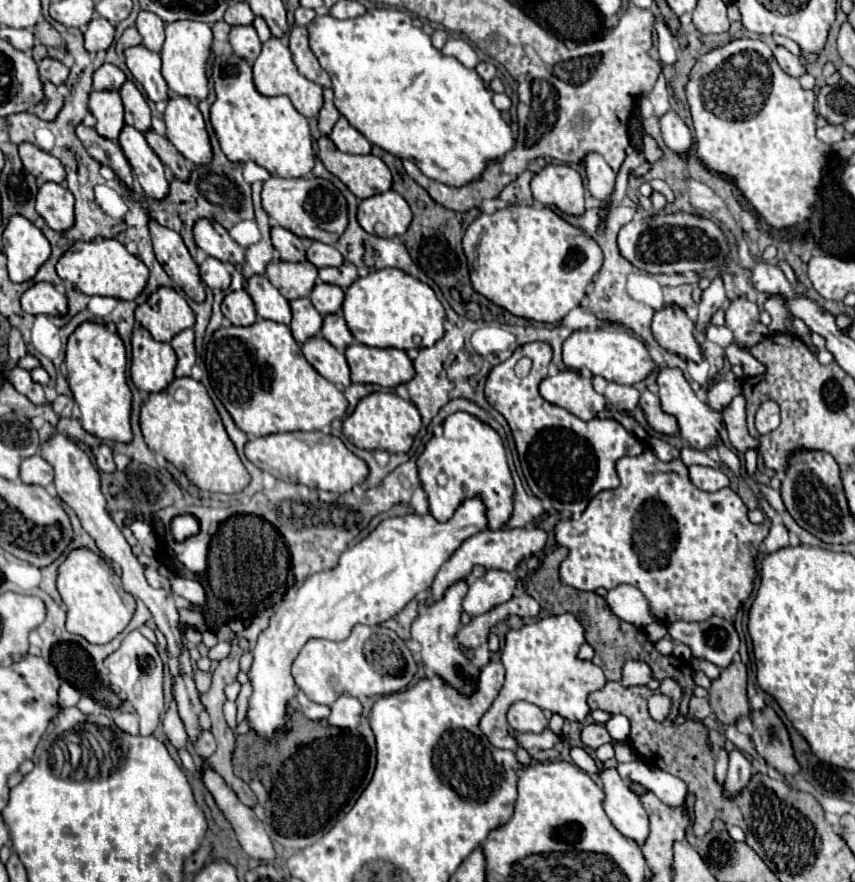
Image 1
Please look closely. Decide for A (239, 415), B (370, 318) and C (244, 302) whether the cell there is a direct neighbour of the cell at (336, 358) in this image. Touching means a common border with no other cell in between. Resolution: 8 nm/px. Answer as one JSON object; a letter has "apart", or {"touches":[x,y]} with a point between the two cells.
{"A":{"touches":[316,369]},"B":"apart","C":"apart"}

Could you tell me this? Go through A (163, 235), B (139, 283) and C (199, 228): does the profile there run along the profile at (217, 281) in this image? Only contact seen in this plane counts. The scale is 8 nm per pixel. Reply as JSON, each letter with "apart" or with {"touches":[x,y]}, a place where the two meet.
{"A":{"touches":[200,276]},"B":"apart","C":{"touches":[218,259]}}

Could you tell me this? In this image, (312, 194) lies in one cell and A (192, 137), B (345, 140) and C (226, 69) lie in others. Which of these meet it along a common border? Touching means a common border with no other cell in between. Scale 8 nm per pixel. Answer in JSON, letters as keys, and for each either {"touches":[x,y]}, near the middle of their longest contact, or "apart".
{"A":"apart","B":"apart","C":{"touches":[291,177]}}

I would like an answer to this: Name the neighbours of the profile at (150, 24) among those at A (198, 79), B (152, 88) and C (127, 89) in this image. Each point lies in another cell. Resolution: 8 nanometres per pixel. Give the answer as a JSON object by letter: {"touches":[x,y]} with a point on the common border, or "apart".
{"A":{"touches":[164,38]},"B":{"touches":[149,49]},"C":"apart"}

